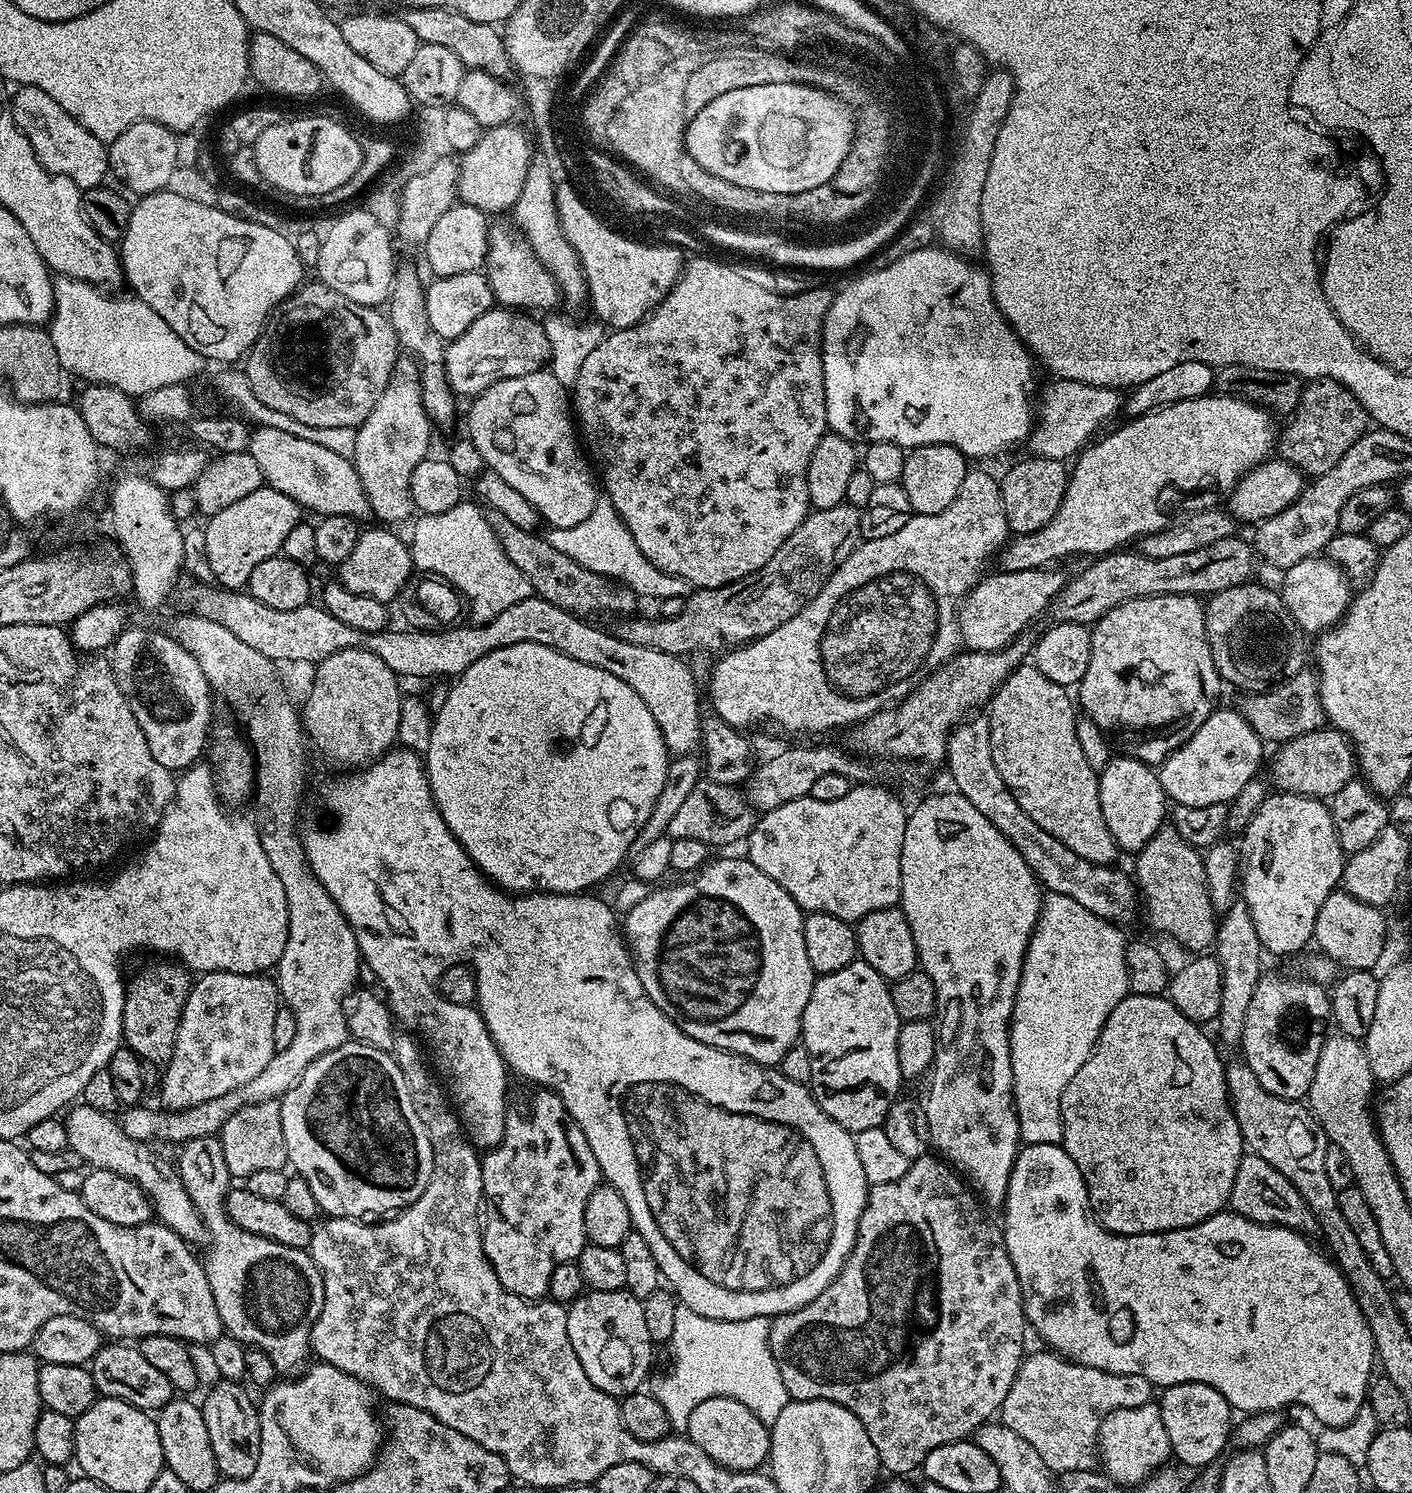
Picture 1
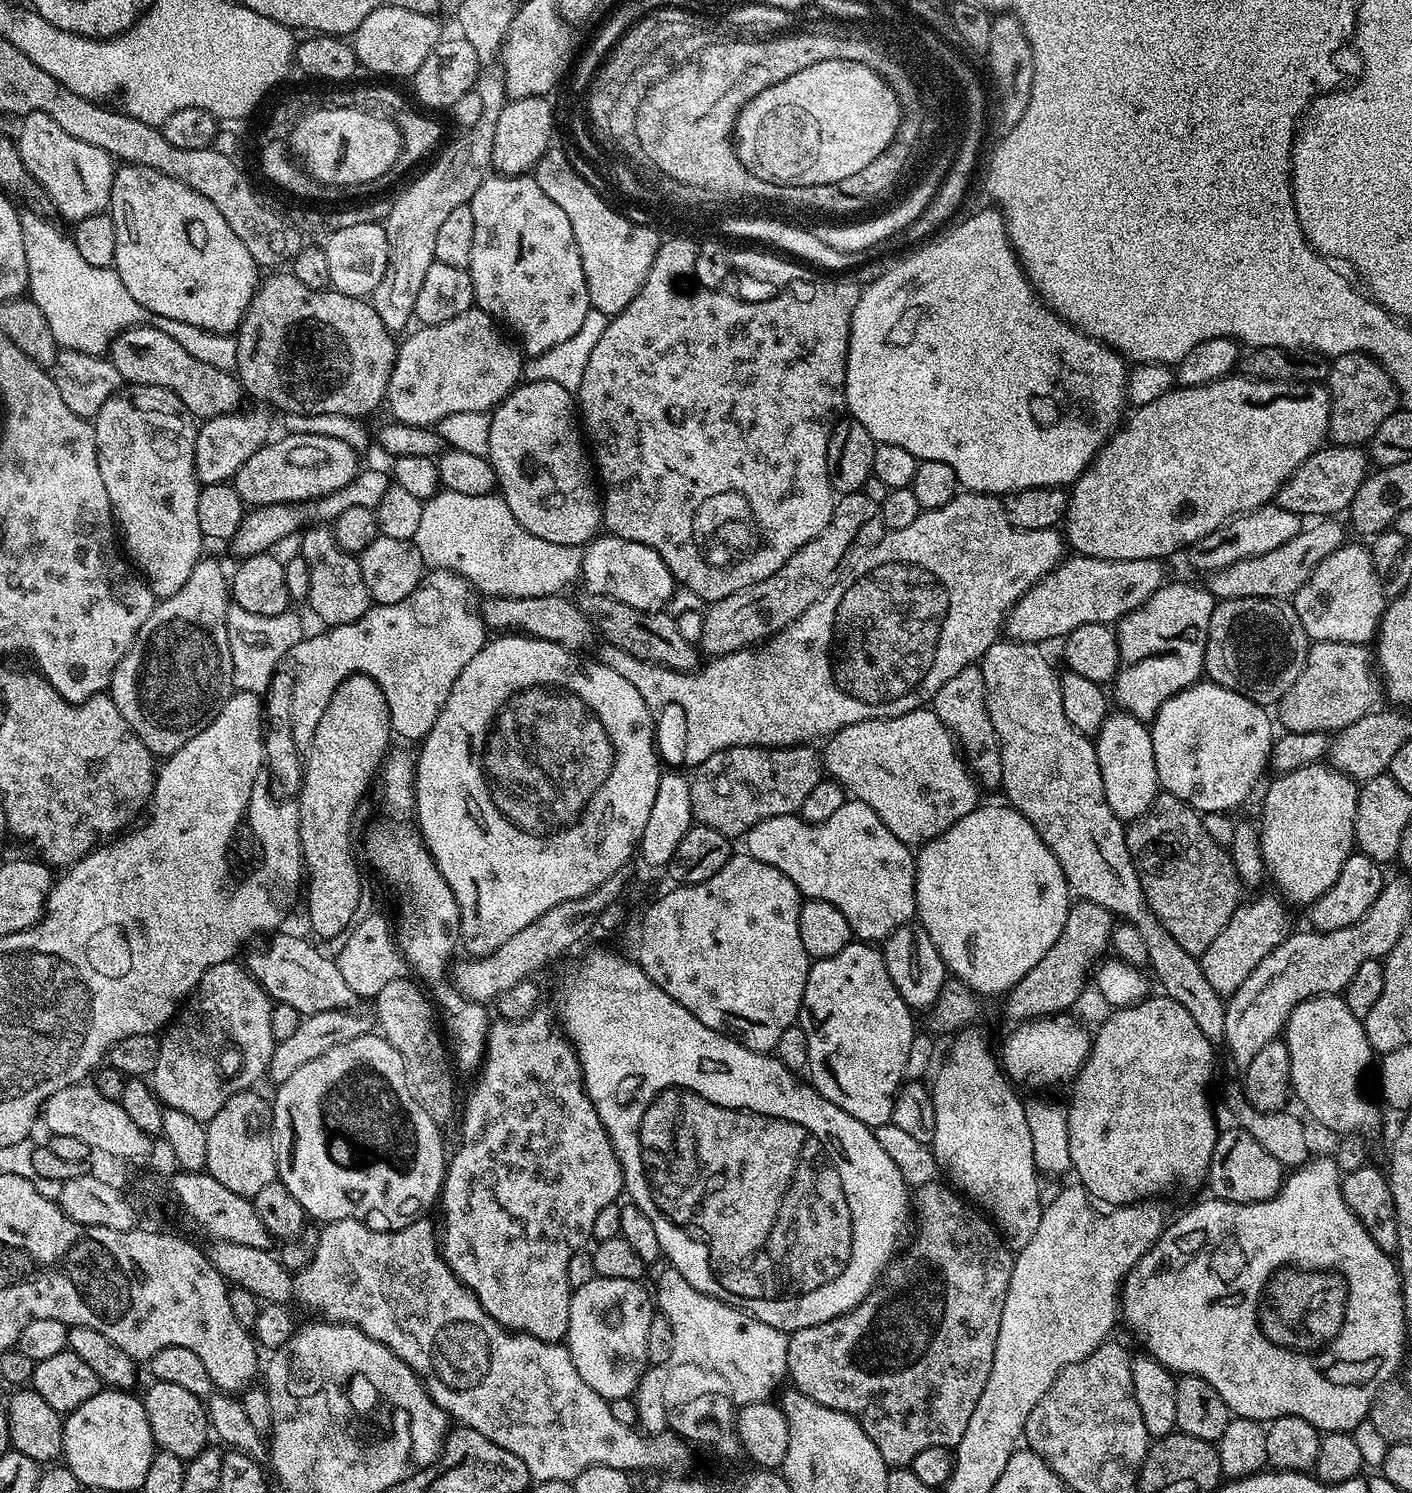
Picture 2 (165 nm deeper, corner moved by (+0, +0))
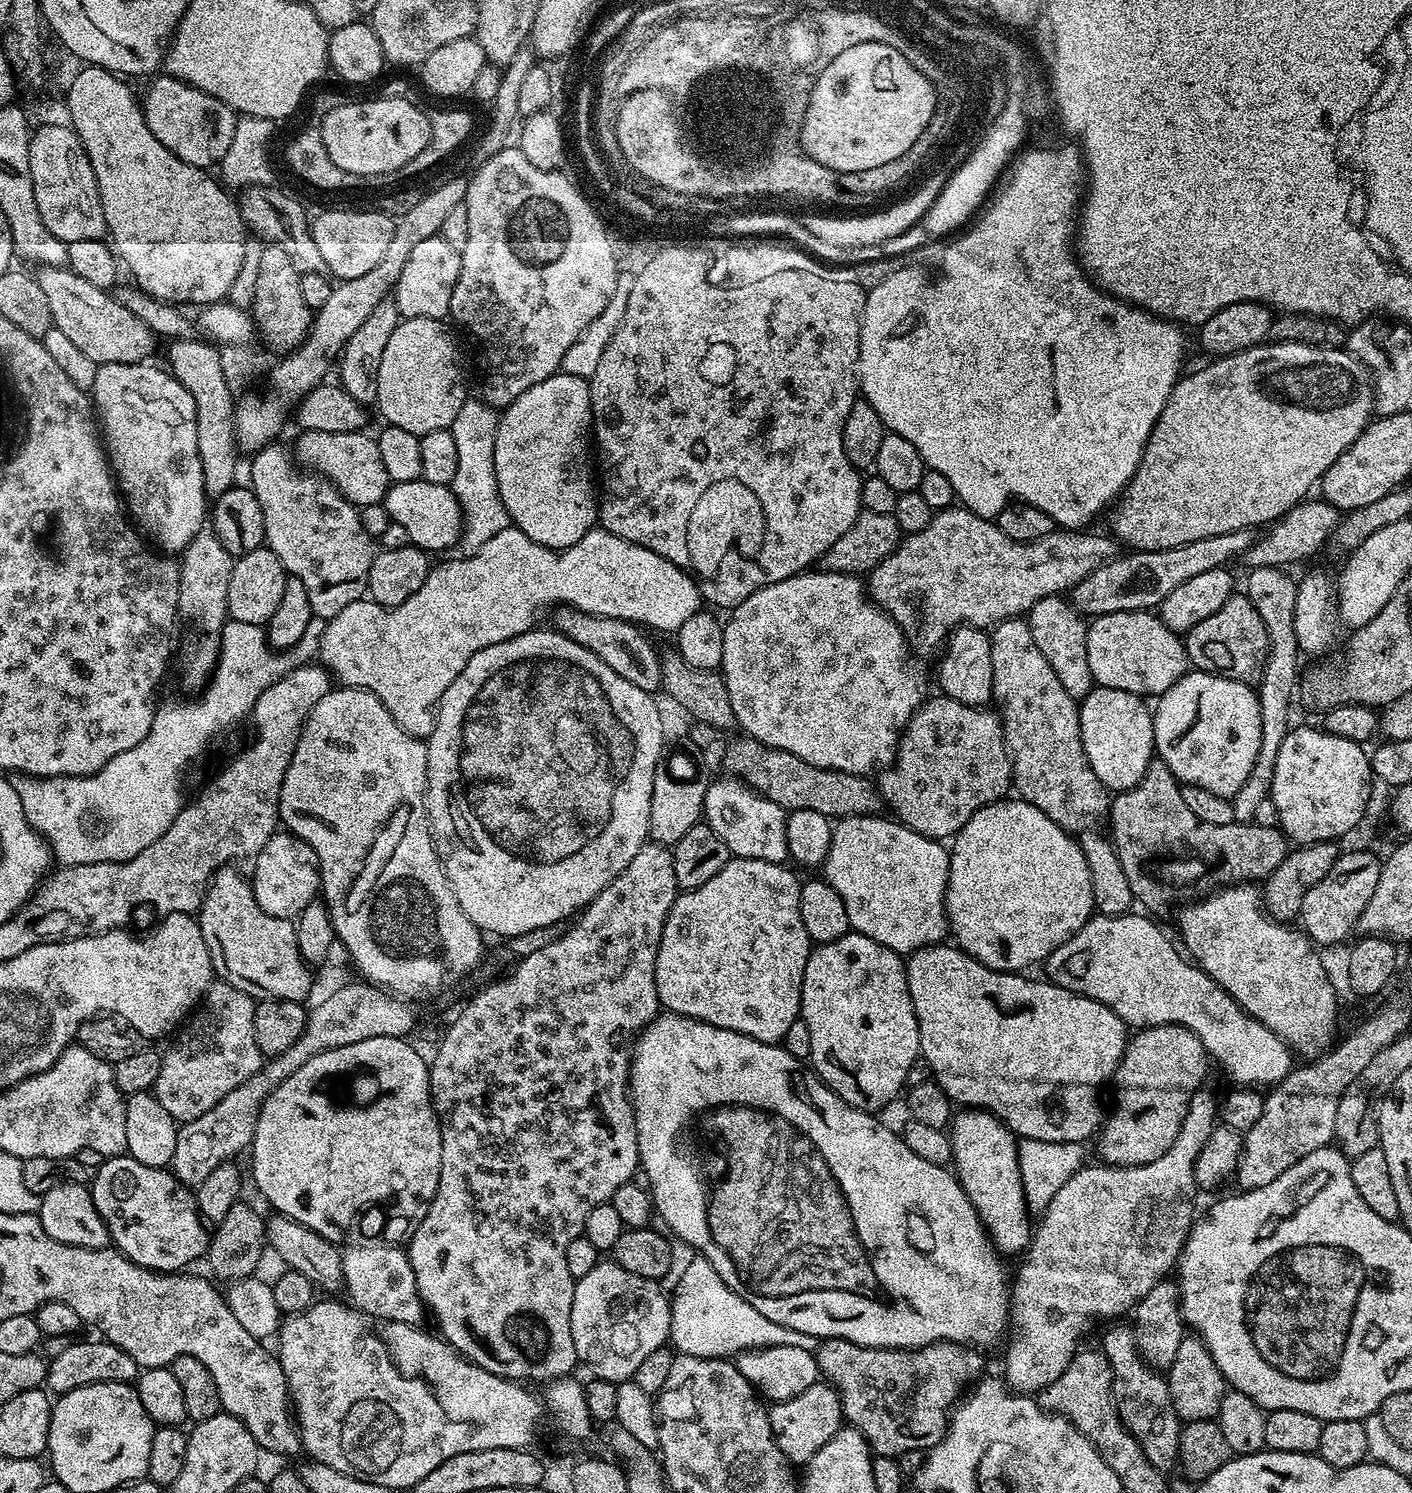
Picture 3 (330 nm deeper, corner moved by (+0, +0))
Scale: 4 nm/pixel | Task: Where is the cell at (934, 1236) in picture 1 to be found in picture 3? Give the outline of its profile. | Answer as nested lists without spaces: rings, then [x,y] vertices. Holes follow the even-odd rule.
[[[821,1339],[815,1345],[814,1353],[819,1375],[840,1395],[844,1420],[865,1437],[877,1456],[899,1458],[910,1450],[927,1450],[942,1442],[950,1413],[962,1389],[969,1382],[981,1379],[985,1371],[985,1353],[967,1344],[941,1342],[927,1344],[925,1348],[863,1348],[849,1340]]]

